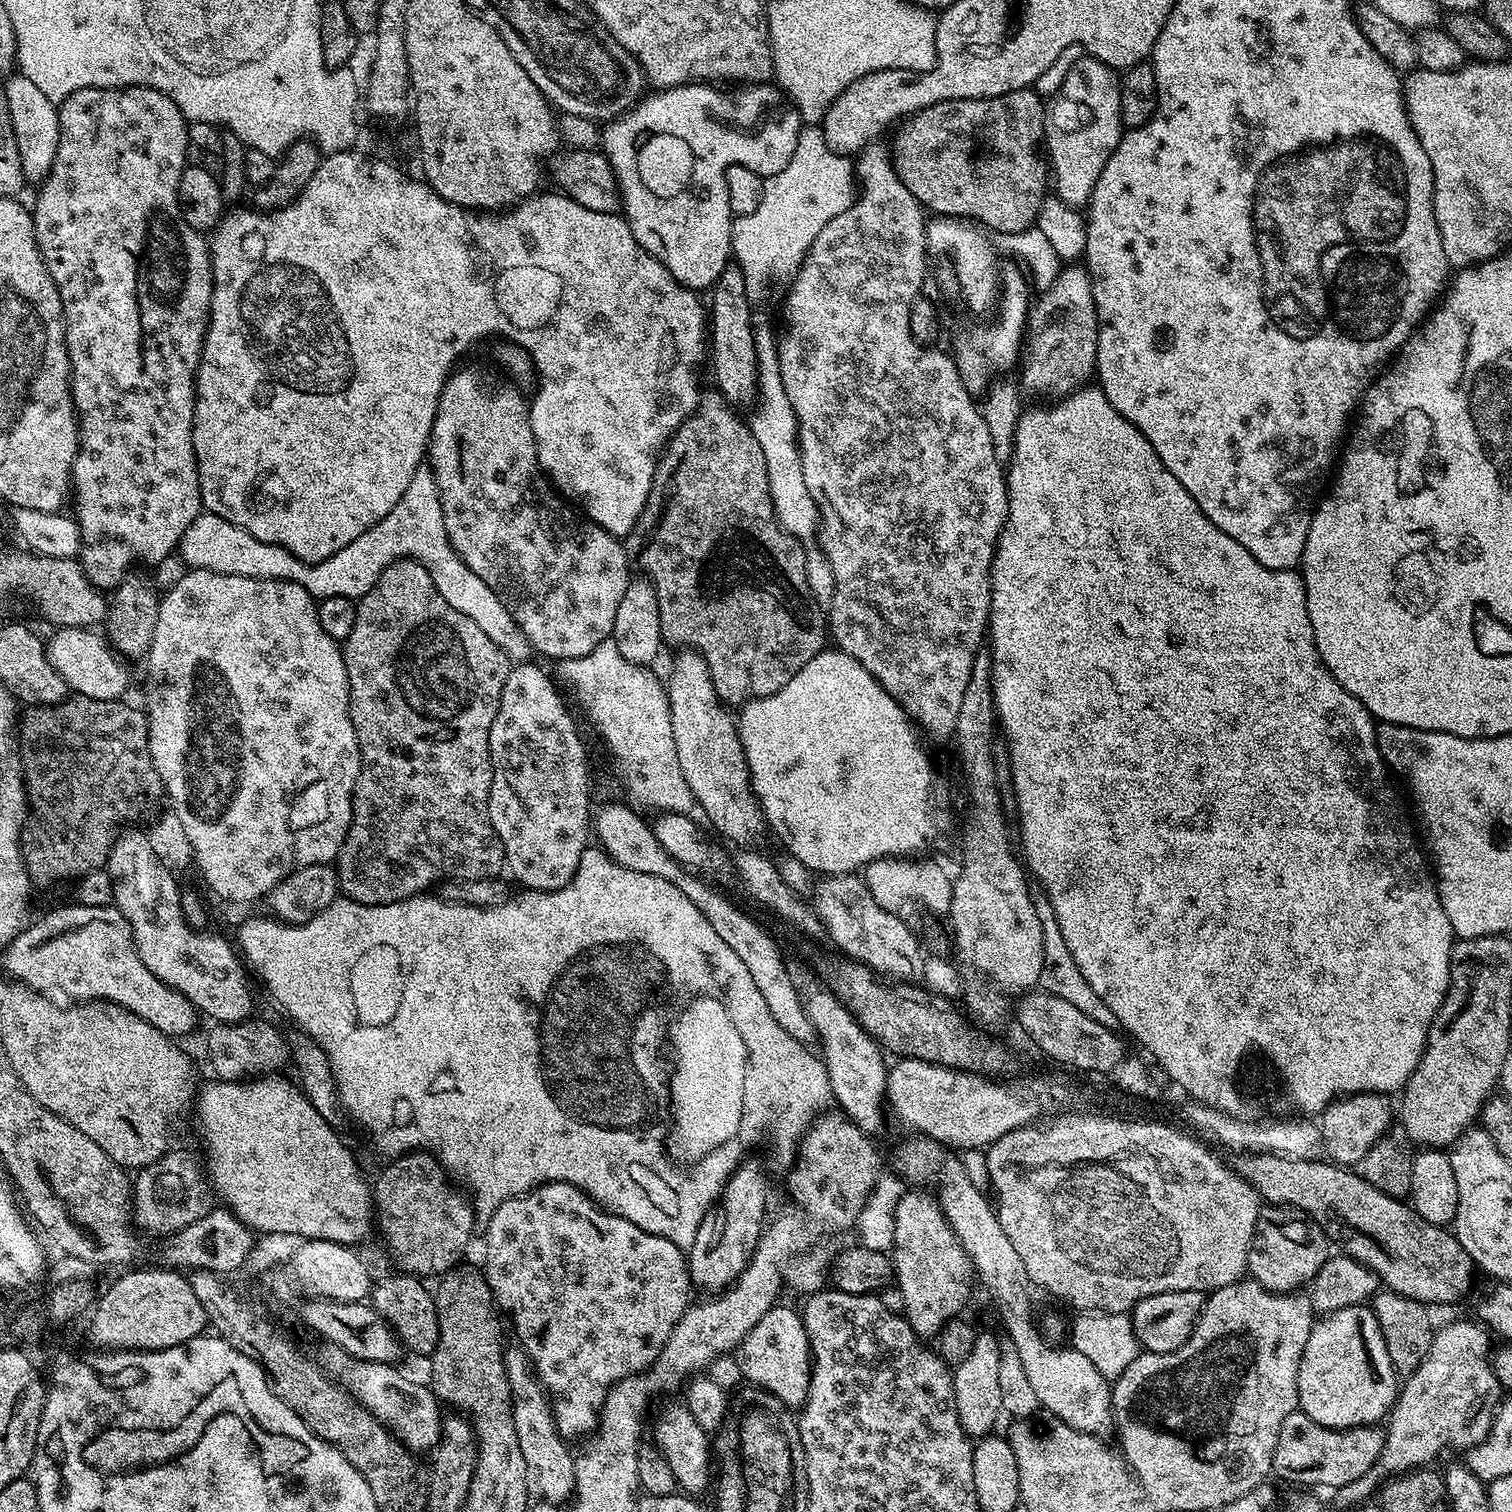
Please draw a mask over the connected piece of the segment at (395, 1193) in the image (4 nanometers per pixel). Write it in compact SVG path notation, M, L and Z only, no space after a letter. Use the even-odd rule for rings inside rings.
M405 1152L395 1157L380 1172L376 1184L371 1185L374 1220L378 1225L378 1236L384 1239L390 1255L396 1259L401 1273L421 1278L439 1278L450 1269L457 1267L472 1240L472 1232L477 1231L476 1213L472 1211L472 1201L463 1191L458 1190L444 1167L430 1152Z

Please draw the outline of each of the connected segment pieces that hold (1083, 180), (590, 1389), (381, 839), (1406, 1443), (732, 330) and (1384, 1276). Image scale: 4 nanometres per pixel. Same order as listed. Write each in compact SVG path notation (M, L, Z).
M1085 55L1066 74L1062 86L1055 96L1047 101L1044 114L1044 139L1046 156L1050 161L1050 172L1054 177L1054 192L1062 202L1080 210L1092 198L1092 191L1098 182L1098 174L1118 146L1122 135L1120 123L1120 76L1110 66L1090 55Z
M543 1184L541 1188L527 1192L525 1196L502 1202L502 1206L494 1210L483 1236L488 1253L484 1256L482 1271L488 1277L493 1301L503 1315L505 1312L512 1319L512 1328L520 1339L517 1340L519 1347L528 1355L531 1360L531 1371L535 1373L535 1377L552 1399L551 1406L556 1417L557 1430L564 1438L587 1437L596 1431L596 1426L600 1423L600 1410L604 1407L608 1391L622 1378L635 1376L636 1373L651 1368L652 1363L660 1356L660 1351L666 1346L670 1330L674 1330L678 1318L682 1318L682 1314L688 1309L690 1277L685 1249L674 1246L674 1242L658 1234L650 1234L634 1226L634 1222L626 1222L626 1218L601 1210L582 1189L575 1188L572 1184Z
M395 560L378 578L378 582L366 595L359 597L356 604L354 630L347 640L343 641L344 665L348 671L348 689L350 702L348 709L354 722L354 730L360 747L360 773L352 791L352 825L344 839L344 845L336 856L334 867L340 879L340 892L345 897L359 904L397 904L399 900L408 900L429 891L428 888L439 885L445 880L491 880L505 871L504 847L490 822L488 799L492 785L492 755L488 739L494 718L498 714L498 706L502 698L502 686L506 686L506 678L514 666L494 642L486 636L466 614L454 610L442 594L434 586L434 578L416 560Z
M1456 1320L1446 1325L1441 1332L1439 1329L1432 1337L1432 1345L1422 1366L1411 1372L1405 1384L1403 1381L1396 1404L1386 1420L1384 1445L1374 1469L1375 1475L1391 1478L1431 1465L1431 1460L1442 1455L1447 1448L1467 1450L1478 1446L1488 1437L1488 1431L1502 1404L1502 1389L1492 1369L1488 1348L1489 1329L1479 1322L1469 1320Z
M730 260L723 268L722 274L712 287L712 302L708 304L708 321L710 325L710 364L714 366L716 378L715 387L727 402L733 406L740 404L751 405L757 397L757 351L754 350L753 328L754 317L752 317L752 301L746 290L745 275L742 274L741 266L736 261Z
M1245 1152L1235 1158L1237 1160L1230 1164L1232 1171L1239 1174L1259 1194L1261 1201L1269 1205L1282 1204L1285 1208L1297 1208L1308 1213L1333 1245L1341 1244L1344 1247L1341 1248L1343 1255L1352 1256L1365 1264L1376 1273L1387 1291L1397 1292L1425 1306L1452 1304L1467 1294L1468 1287L1472 1284L1474 1265L1470 1254L1466 1254L1456 1235L1447 1227L1426 1222L1426 1218L1422 1218L1422 1214L1418 1214L1411 1203L1390 1194L1382 1194L1382 1190L1370 1186L1370 1182L1366 1182L1359 1171L1331 1163L1324 1158L1291 1160L1272 1152Z

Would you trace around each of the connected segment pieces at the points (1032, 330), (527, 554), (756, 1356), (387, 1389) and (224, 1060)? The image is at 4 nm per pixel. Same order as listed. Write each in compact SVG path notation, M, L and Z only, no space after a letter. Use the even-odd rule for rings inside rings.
M1076 262L1069 263L1061 267L1057 280L1036 297L1028 314L1026 343L1018 361L1019 383L1022 388L1024 383L1025 393L1063 398L1085 387L1096 370L1098 318L1092 275L1087 267Z
M462 368L453 371L452 375L448 377L447 383L444 384L426 453L427 467L431 468L434 478L438 482L438 494L442 502L446 534L450 538L454 550L462 558L462 562L466 562L466 566L470 566L470 570L474 570L474 574L478 574L478 578L482 578L482 582L486 582L486 586L490 586L490 590L494 590L494 594L498 594L498 598L508 607L508 611L511 612L516 624L522 630L522 634L526 634L526 638L532 643L532 647L537 653L541 652L542 655L556 660L555 662L588 656L602 641L611 637L614 614L618 614L622 594L626 594L628 589L630 559L625 552L625 545L617 537L611 536L606 530L602 530L602 526L592 523L587 518L581 518L558 495L557 489L550 483L549 477L544 469L540 467L536 457L530 404L526 396L524 400L523 394L516 389L519 387L512 382L503 384L492 372L483 372L480 368Z
M773 1306L761 1318L758 1326L754 1326L750 1334L746 1334L734 1358L740 1364L744 1380L749 1385L764 1388L787 1408L799 1410L803 1408L808 1397L808 1383L814 1364L810 1359L803 1315L797 1309L795 1312L792 1308L780 1307Z
M330 1343L323 1345L318 1363L336 1383L341 1384L380 1424L383 1424L397 1440L401 1440L411 1452L427 1453L440 1442L442 1408L427 1383L419 1384L403 1376L392 1364L379 1364L369 1360L356 1360Z
M249 1018L237 1024L216 1024L208 1036L208 1060L212 1063L215 1075L222 1080L246 1080L259 1078L265 1074L276 1074L280 1067L289 1063L289 1041L268 1020Z

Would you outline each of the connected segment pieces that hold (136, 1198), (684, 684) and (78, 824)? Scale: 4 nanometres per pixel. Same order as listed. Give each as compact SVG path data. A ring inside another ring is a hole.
M170 1150L153 1164L139 1169L132 1180L135 1227L145 1228L159 1238L167 1238L190 1226L190 1222L198 1222L198 1218L210 1211L211 1200L214 1200L205 1165L201 1161L199 1164L188 1152L176 1151Z
M684 650L672 664L672 673L666 676L666 691L670 706L670 722L674 726L674 750L678 750L678 766L682 766L682 778L690 786L693 801L708 815L708 820L736 846L752 846L763 832L766 832L764 811L752 793L752 779L748 773L748 759L740 741L737 721L724 701L716 697L710 670L698 653Z
M73 695L71 698L63 700L61 704L28 706L23 709L18 720L18 751L24 770L24 787L28 789L30 811L24 829L20 832L20 857L24 862L24 869L28 871L28 879L33 885L60 884L63 880L75 882L86 874L101 871L108 863L108 855L118 835L116 824L138 819L147 808L148 800L161 799L164 796L164 784L160 780L160 775L150 758L150 750L148 749L147 715L141 709L139 712L134 705L124 703L123 699L95 700L94 698Z

